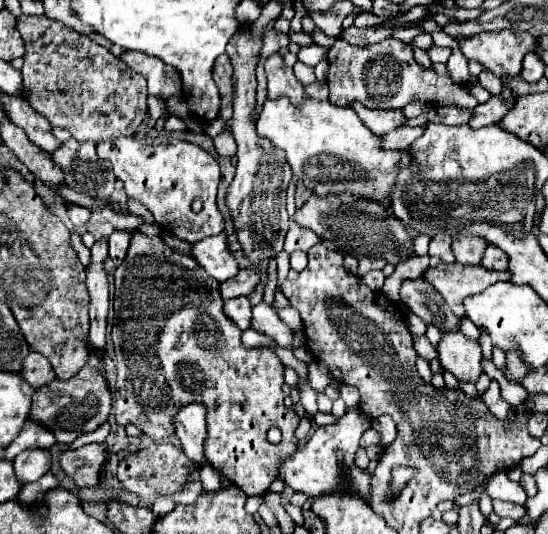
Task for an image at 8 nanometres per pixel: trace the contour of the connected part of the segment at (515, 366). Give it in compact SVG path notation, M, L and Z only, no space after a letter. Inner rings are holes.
M508 352L506 354L506 378L510 378L510 380L514 380L514 382L518 382L520 378L524 378L532 368L530 366L526 366L520 358L518 358L520 354L516 354L516 352Z

